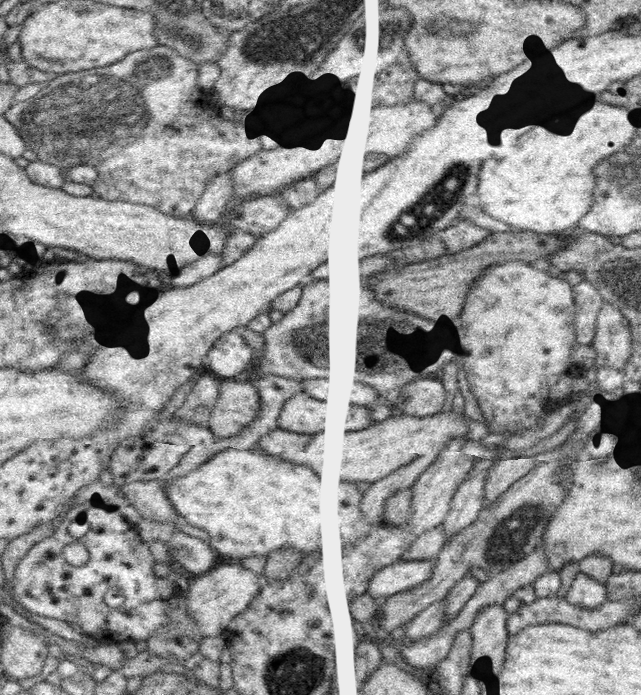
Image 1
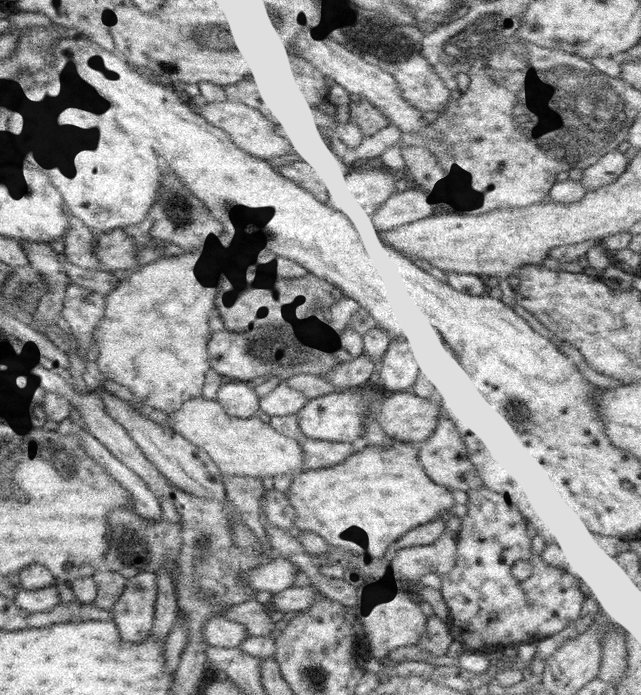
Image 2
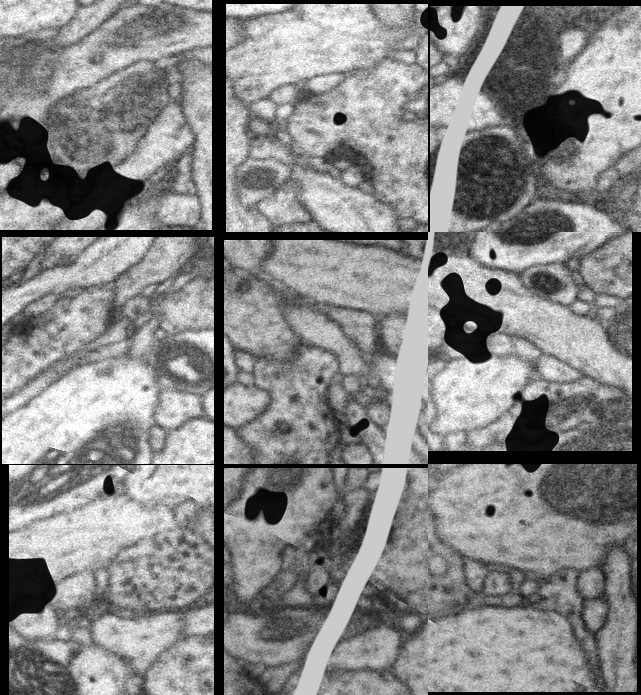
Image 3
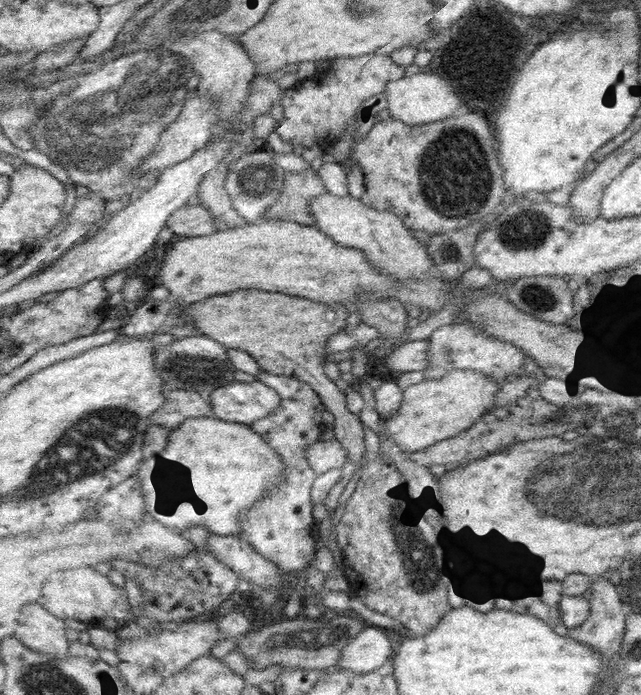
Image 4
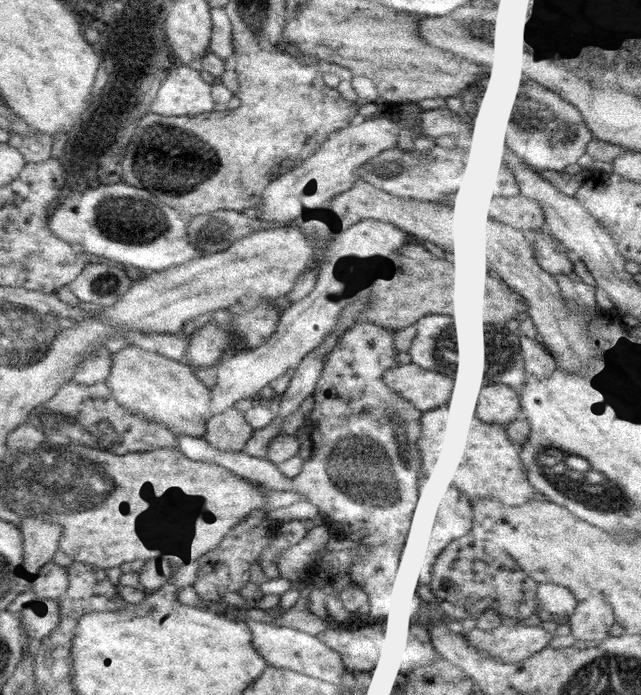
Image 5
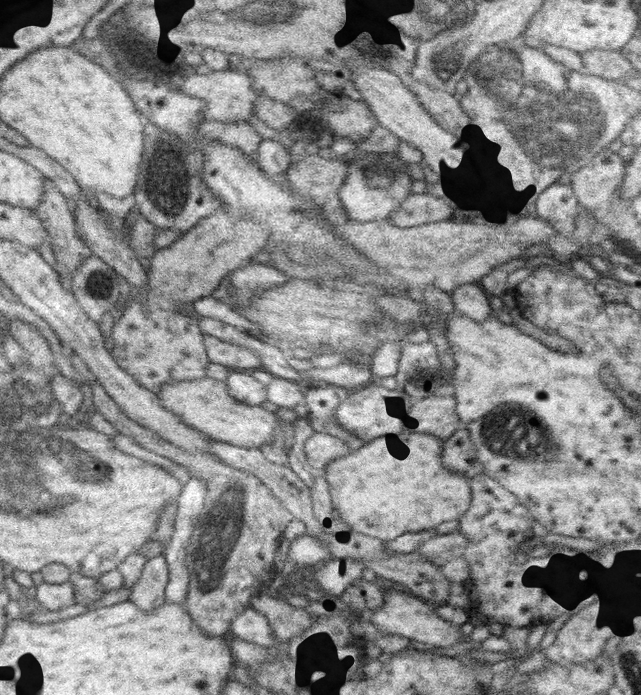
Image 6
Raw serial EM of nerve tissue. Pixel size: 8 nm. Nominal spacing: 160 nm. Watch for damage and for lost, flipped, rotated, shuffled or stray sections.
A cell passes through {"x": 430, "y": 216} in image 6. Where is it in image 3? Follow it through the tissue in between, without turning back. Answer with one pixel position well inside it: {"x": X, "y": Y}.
{"x": 182, "y": 210}

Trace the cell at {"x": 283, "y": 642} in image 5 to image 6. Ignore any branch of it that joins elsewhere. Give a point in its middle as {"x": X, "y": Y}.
{"x": 251, "y": 626}

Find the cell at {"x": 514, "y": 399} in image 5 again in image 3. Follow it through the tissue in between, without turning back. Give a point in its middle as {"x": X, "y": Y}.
{"x": 173, "y": 408}

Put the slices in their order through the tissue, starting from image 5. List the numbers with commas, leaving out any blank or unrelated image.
5, 3, 4, 6, 2, 1

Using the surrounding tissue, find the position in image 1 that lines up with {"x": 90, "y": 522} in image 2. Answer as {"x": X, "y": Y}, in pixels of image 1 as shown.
{"x": 542, "y": 523}

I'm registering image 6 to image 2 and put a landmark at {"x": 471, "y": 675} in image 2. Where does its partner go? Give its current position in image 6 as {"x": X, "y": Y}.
{"x": 475, "y": 661}

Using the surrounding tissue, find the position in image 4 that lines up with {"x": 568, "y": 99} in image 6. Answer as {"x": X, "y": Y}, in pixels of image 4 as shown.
{"x": 70, "y": 108}

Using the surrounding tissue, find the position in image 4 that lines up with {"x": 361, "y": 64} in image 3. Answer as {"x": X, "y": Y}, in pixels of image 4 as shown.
{"x": 349, "y": 42}

